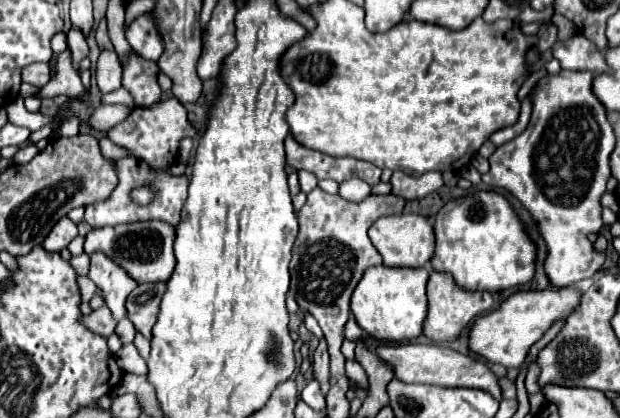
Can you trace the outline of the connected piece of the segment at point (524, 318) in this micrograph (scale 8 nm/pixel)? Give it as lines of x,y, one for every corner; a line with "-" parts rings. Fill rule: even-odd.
546,289
546,291
516,291
498,309
480,317
470,331
470,349
482,355
486,361
500,363
504,367
516,367
524,363
528,349
542,339
542,335
564,317
570,317
580,305
582,291
578,289

